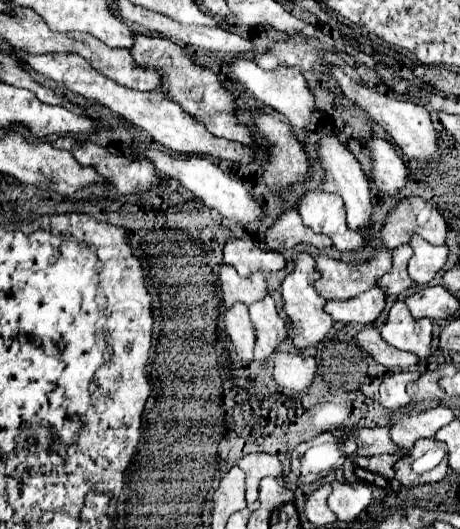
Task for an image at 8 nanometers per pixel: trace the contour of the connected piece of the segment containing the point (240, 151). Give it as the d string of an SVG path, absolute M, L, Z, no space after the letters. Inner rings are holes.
M18 50L18 56L34 72L38 72L38 74L54 80L54 82L62 82L72 92L76 92L76 94L80 94L80 96L84 96L88 100L96 100L102 106L110 108L112 112L118 112L130 124L140 126L156 142L160 142L162 146L166 146L166 148L170 148L170 150L174 150L178 154L212 156L216 160L230 160L230 162L236 162L236 164L252 164L254 158L256 158L256 152L252 148L210 134L206 130L206 126L202 126L198 120L190 118L190 114L186 114L186 110L182 110L176 102L172 102L162 92L138 92L138 90L124 88L124 86L116 84L114 80L104 78L84 58L78 58L76 54L42 54L42 56L34 56L34 54L26 54L26 52Z

